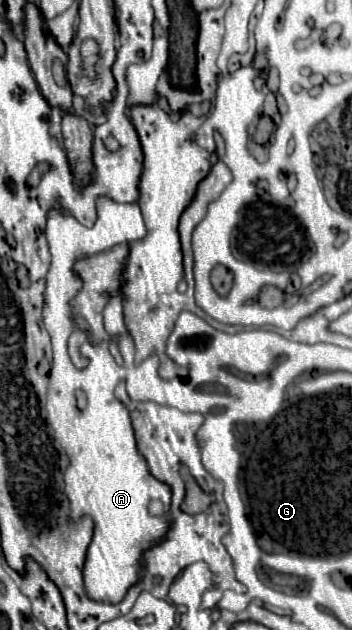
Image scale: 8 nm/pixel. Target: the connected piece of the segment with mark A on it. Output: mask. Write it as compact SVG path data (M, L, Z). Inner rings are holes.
M117 398L109 406L99 406L97 410L93 410L93 416L77 414L77 420L71 428L55 430L55 438L63 446L67 458L69 458L69 466L67 466L67 474L65 474L65 494L69 498L69 502L79 504L77 510L83 510L83 514L91 516L93 524L95 524L93 544L89 544L85 568L83 568L87 594L93 600L117 604L123 600L127 590L135 582L141 580L141 554L147 548L155 546L169 528L167 516L169 516L169 504L171 504L171 490L167 484L155 480L149 474L147 462L137 452L135 434L131 428L127 408ZM151 498L159 498L163 502L163 506L165 506L163 516L149 514Z

